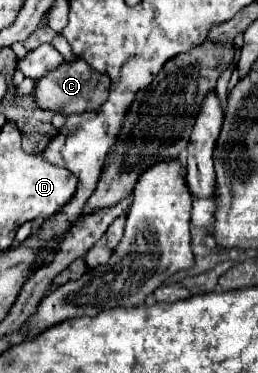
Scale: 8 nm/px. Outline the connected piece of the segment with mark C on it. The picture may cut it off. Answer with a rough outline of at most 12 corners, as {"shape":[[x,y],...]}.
{"shape":[[83,59],[37,81],[39,107],[63,115],[107,99],[107,75]]}

